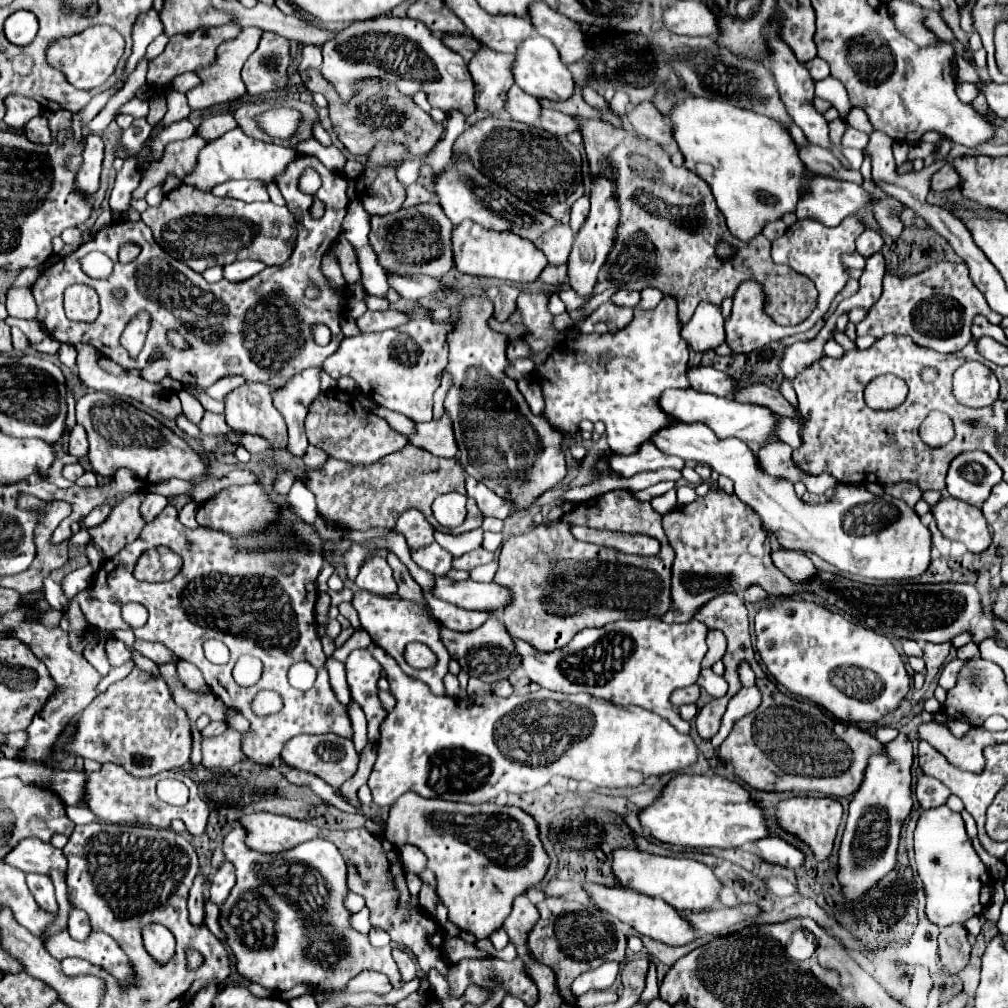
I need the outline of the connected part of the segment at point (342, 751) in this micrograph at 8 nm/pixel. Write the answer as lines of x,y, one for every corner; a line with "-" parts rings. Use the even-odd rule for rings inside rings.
335,734
305,736
305,738
303,736
295,736
281,750
281,758
291,768
311,772
311,774
323,778
333,788
341,788
341,784
345,780
349,780
357,772
357,764
359,764
359,756
357,756
357,752
353,748
353,742
349,738
341,738
341,736
335,736

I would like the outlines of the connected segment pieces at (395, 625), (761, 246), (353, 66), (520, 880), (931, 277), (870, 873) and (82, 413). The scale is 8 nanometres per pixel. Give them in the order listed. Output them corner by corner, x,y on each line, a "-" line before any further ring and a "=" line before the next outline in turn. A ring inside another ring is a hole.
355,592
355,598
353,598
353,606
355,610
359,612
359,620
361,620
361,626
369,632
371,640
385,648
395,660
397,664
401,666
401,670
411,676
411,678
417,678
421,682
425,682
431,692
435,694
445,694
445,688
443,688
443,678
447,674
447,662
449,662
449,654
447,654
447,648
443,646
441,638
439,638
439,626
433,618
429,618
429,608
423,608
421,604
417,602
411,602
411,600
403,600
403,598
397,598
397,596
377,596
377,594
369,594
369,592
-
409,642
423,642
427,644
439,658
437,666
435,668
429,668
429,670
415,670
411,668
405,658
403,658
403,650
=
583,120
581,134
595,176
603,174
603,160
611,160
617,168
613,196
619,202
621,216
613,250
599,272
595,292
597,288
601,292
607,288
657,288
663,296
677,300
679,322
685,324
699,302
721,306
725,298
733,298
741,282
753,278
765,290
765,312
773,322
795,326
809,318
817,304
813,282
791,268
777,268
771,260
771,242
763,234
753,238
751,244
733,238
725,226
725,216
717,210
709,184
685,166
673,166
663,146
641,140
635,132
615,128
605,120
-
717,242
729,242
735,254
727,260
719,258
715,254
=
381,16
365,22
353,22
337,36
329,38
321,50
321,74
335,86
343,102
349,102
357,94
357,82
381,80
393,84
405,96
413,96
413,84
419,84
417,90
425,90
429,104
443,112
461,110
465,116
475,112
475,90
465,60
461,54
447,48
439,36
433,36
433,32
419,20
407,16
=
403,794
389,810
385,838
395,844
413,844
421,848
427,856
427,868
433,870
437,878
437,894
447,908
447,918
459,926
463,932
470,932
477,938
489,938
501,928
503,920
509,916
515,896
525,894
531,886
539,884
549,868
549,856
539,838
539,826
531,814
517,806
497,806
493,802
485,804
465,804
447,800
429,800
419,794
=
939,262
915,276
885,274
883,294
856,325
856,334
858,337
869,334
875,338
883,338
885,334
903,334
911,336
913,342
923,348
957,352
971,340
971,326
977,314
983,314
993,324
999,324
1003,318
989,308
981,290
971,282
967,264
=
904,733
883,746
881,754
871,756
865,778
849,804
847,826
839,850
839,882
845,888
849,902
857,900
867,888
875,886
879,878
895,868
899,832
911,812
911,764
913,744
=
87,394
77,402
77,422
83,424
87,430
89,458
97,474
111,476
119,468
129,468
147,484
169,478
195,480
207,474
207,464
203,462
201,454
193,450
181,436
177,436
151,414
135,408
129,402
125,402
123,422
123,400
109,394
103,396
103,400
95,400
93,394

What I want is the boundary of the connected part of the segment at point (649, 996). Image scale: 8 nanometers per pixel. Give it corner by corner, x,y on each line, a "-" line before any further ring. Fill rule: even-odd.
651,964
649,974
647,974
647,986
645,986
645,994
641,996
641,1004
649,1004
653,998
659,996
659,984
657,984
657,976
655,976
655,964

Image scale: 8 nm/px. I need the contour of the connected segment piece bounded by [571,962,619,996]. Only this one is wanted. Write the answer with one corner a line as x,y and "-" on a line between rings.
607,962
607,964
601,964
599,970
591,970
591,972
585,972
581,974
581,978
577,978
571,986
571,992
575,996
581,996
585,994
587,990
609,990
611,984
615,982
617,978
617,972
619,972
619,964
617,962

